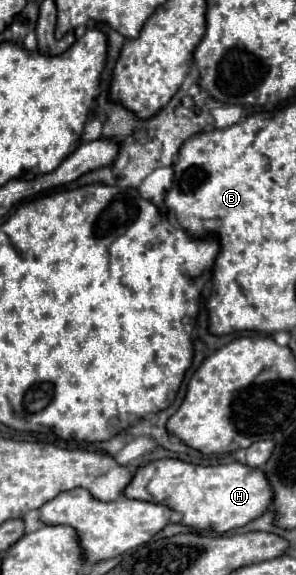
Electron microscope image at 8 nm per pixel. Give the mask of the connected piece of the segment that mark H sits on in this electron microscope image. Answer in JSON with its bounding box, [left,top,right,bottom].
[122,459,270,533]

